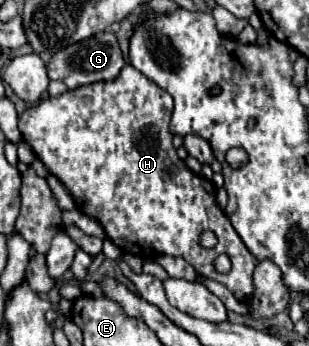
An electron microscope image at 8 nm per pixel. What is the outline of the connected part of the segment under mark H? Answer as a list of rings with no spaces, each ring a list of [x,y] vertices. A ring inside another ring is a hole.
[[[126,63],[114,81],[98,81],[30,105],[20,115],[18,127],[24,141],[32,147],[34,155],[46,165],[52,175],[56,175],[64,183],[76,203],[76,209],[96,219],[106,231],[106,237],[116,247],[120,247],[124,253],[138,255],[140,259],[152,259],[158,255],[182,257],[200,275],[224,283],[238,301],[248,303],[254,293],[252,269],[258,265],[258,259],[246,249],[228,217],[216,205],[216,187],[202,175],[192,173],[176,155],[172,133],[168,129],[170,115],[172,97],[158,85],[152,85],[148,77],[136,73],[130,63]],[[206,229],[214,231],[218,237],[218,245],[214,249],[204,249],[198,243],[200,233]],[[222,253],[228,255],[232,263],[232,269],[228,273],[218,273],[214,267],[214,259]]]

